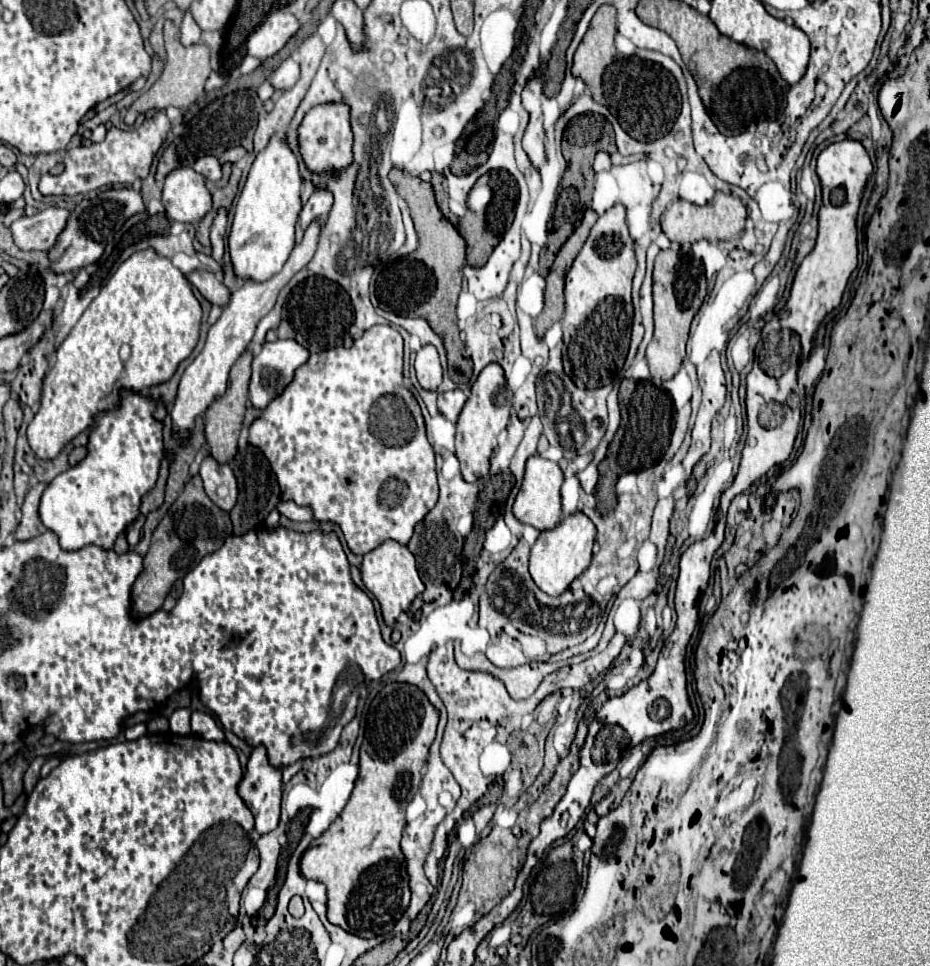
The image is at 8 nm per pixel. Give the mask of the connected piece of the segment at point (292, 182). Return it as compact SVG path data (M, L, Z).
M272 135L268 145L256 155L236 203L228 245L238 277L264 281L284 267L290 251L294 249L294 227L302 209L300 189L302 177L296 153L292 153L284 135Z

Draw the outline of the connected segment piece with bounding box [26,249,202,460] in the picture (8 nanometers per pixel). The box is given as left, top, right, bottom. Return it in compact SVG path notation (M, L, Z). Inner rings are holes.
M154 249L132 253L100 289L80 321L70 329L68 337L56 349L56 363L42 381L40 409L26 431L28 443L36 457L54 459L68 441L92 425L96 411L116 407L122 387L142 391L144 387L152 387L170 379L178 363L194 351L200 335L200 321L202 307L192 293L192 285L180 273L180 269L176 269L168 257L158 255ZM124 343L132 345L132 351L120 351Z

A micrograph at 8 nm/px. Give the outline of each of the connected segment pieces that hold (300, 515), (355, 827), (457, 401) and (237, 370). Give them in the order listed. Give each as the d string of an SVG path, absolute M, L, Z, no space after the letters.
M280 501L278 511L284 513L292 521L314 521L314 515L308 507L300 507L294 501Z
M388 683L370 703L356 787L344 811L302 855L302 875L326 885L328 921L352 935L386 935L408 909L410 891L400 839L406 807L420 787L420 769L436 737L436 725L438 711L418 687Z
M454 389L454 391L446 391L446 393L438 393L438 409L442 411L442 415L456 423L462 407L466 403L466 393L462 389Z
M244 351L240 359L232 365L230 369L230 379L224 395L216 397L212 405L206 411L206 441L210 445L210 455L218 459L220 463L226 463L236 455L236 445L238 445L238 435L242 429L244 421L244 411L246 411L246 401L248 401L248 381L250 381L250 363L252 363L252 351Z

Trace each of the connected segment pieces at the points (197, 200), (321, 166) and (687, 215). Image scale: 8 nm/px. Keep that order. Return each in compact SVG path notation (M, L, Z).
M178 167L166 177L162 203L166 217L182 223L198 223L212 209L212 197L204 185L204 177L192 167Z
M344 103L312 107L306 113L298 131L300 131L300 153L308 169L320 173L330 167L342 169L352 163L352 129L348 107L344 107Z
M716 191L714 199L706 205L694 205L694 203L684 201L684 199L678 199L664 211L664 215L660 219L660 225L662 225L662 231L666 233L666 237L670 241L680 243L680 245L682 243L694 243L700 239L724 241L724 239L736 237L744 231L744 223L746 223L744 203L738 197L732 197L732 195L722 193L722 191Z

